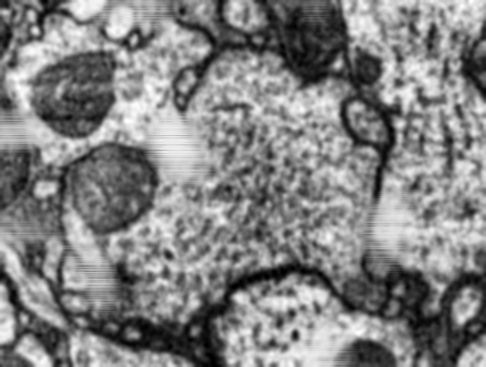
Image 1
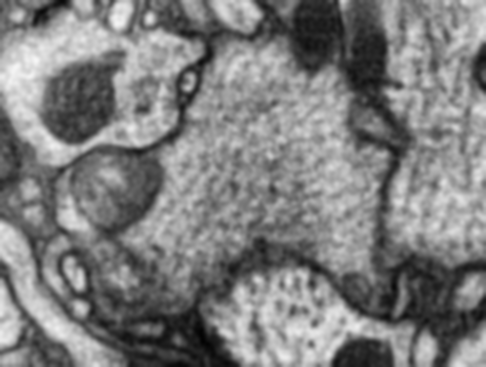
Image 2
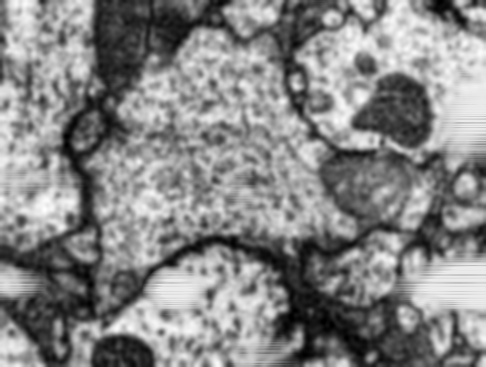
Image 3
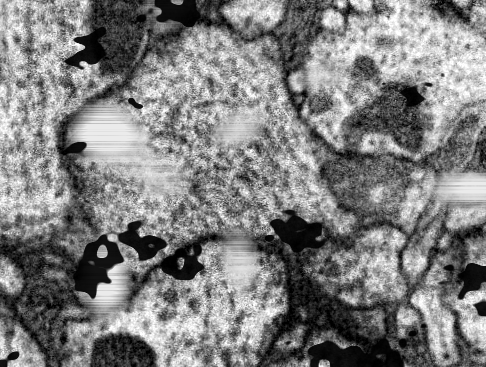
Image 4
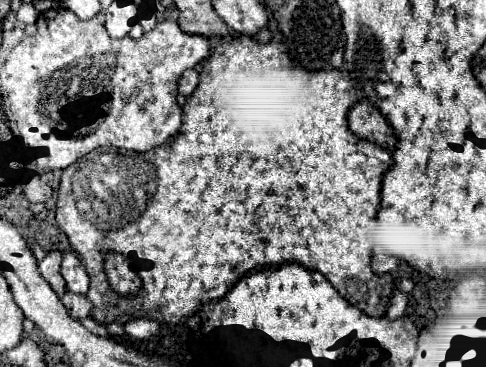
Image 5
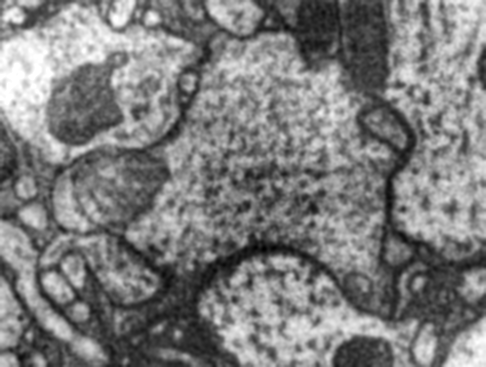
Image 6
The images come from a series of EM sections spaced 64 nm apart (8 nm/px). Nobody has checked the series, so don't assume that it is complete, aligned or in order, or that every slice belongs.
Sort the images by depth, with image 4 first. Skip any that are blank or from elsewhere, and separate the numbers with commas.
4, 3, 6, 2, 5, 1

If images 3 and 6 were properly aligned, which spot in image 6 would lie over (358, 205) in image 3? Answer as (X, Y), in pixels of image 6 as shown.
(127, 205)

